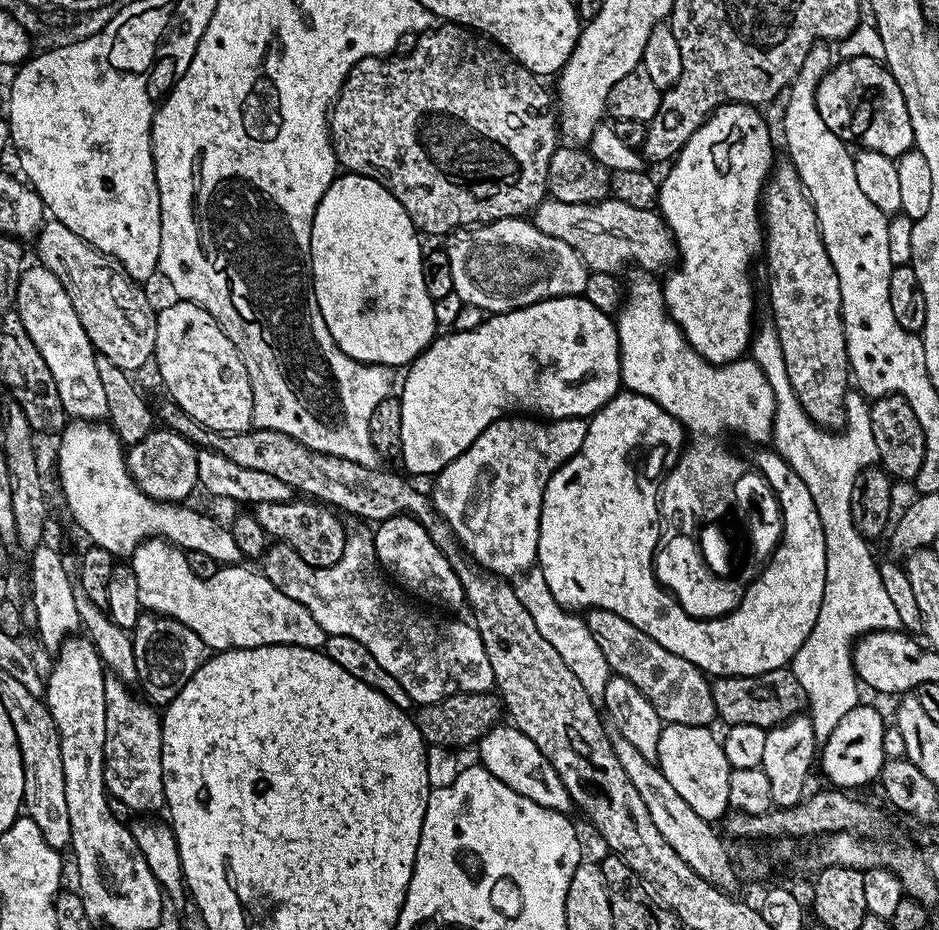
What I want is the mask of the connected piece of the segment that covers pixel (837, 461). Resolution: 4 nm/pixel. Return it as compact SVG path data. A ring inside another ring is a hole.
M765 322L761 328L759 325L755 329L754 339L750 344L750 356L764 371L774 390L776 413L772 423L771 447L791 466L794 474L798 474L798 478L806 482L806 490L810 490L810 498L814 498L818 518L826 534L826 586L822 594L822 606L814 622L814 630L810 630L806 642L802 642L790 665L794 678L802 682L802 690L807 707L810 709L816 739L823 742L830 738L830 734L834 734L834 726L838 726L838 722L842 722L842 718L846 718L846 714L850 714L850 710L854 710L862 700L860 696L862 688L858 683L856 668L852 665L852 649L856 641L867 632L894 632L901 627L897 609L892 599L889 599L889 595L886 594L885 587L882 586L878 560L872 557L872 552L868 549L871 548L869 541L860 537L850 518L850 490L854 486L854 478L858 478L863 468L873 467L880 459L878 446L874 443L874 430L870 426L872 405L867 399L864 401L856 390L849 391L844 400L842 427L839 430L825 430L808 417L806 410L802 410L794 394L794 386L790 386L790 378L786 374L786 362L782 354L782 346L778 342L775 324Z

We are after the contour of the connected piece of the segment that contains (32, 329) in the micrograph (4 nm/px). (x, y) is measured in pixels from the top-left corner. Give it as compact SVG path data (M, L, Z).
M43 266L35 267L25 267L20 273L14 310L20 315L22 326L26 326L30 342L38 346L42 362L46 362L46 367L54 377L58 386L58 398L62 398L65 417L103 421L108 411L106 393L98 375L98 353L93 348L86 330L82 330L82 322L78 322L74 306L70 306L70 294L66 294L66 286L58 282L58 278L50 269Z

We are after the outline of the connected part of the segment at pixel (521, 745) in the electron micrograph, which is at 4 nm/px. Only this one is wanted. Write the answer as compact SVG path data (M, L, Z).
M501 722L491 728L480 739L478 751L479 763L485 770L494 774L498 782L510 786L510 790L514 790L522 798L530 798L538 802L538 806L549 808L552 812L568 814L570 810L573 811L572 795L568 793L566 786L562 786L558 770L554 770L546 754L542 754L542 750L538 750L538 746L534 746L534 742L530 742L530 738L526 738L526 734L522 734L522 730L518 730L511 723Z

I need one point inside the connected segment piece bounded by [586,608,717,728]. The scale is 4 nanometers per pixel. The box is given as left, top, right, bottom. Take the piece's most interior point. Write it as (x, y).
(681, 693)

